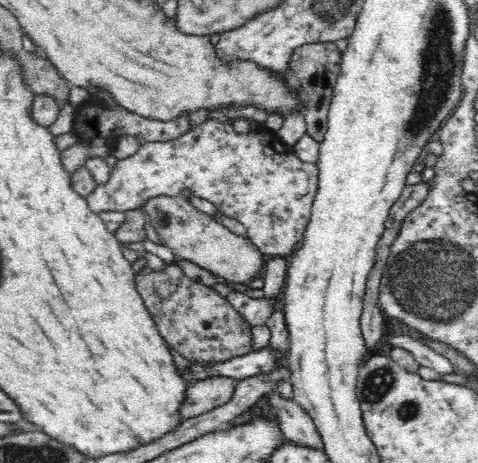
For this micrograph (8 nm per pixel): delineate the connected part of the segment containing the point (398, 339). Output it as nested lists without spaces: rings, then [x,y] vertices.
[[[396,333],[386,334],[384,342],[391,348],[400,348],[409,351],[420,366],[426,366],[436,370],[441,376],[451,374],[452,362],[439,351],[424,343],[423,340],[413,339],[408,335]]]

